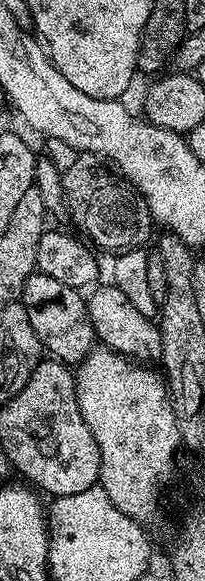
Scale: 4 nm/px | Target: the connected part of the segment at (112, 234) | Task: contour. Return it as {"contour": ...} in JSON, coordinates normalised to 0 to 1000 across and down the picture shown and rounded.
{"contour":[[[380,265],[366,284],[346,284],[346,291],[327,291],[298,303],[327,370],[415,396],[410,410],[459,427],[498,425],[546,435],[702,427],[727,403],[756,396],[727,356],[644,315],[595,312],[566,299],[532,301],[527,293],[537,289],[473,269]]]}

